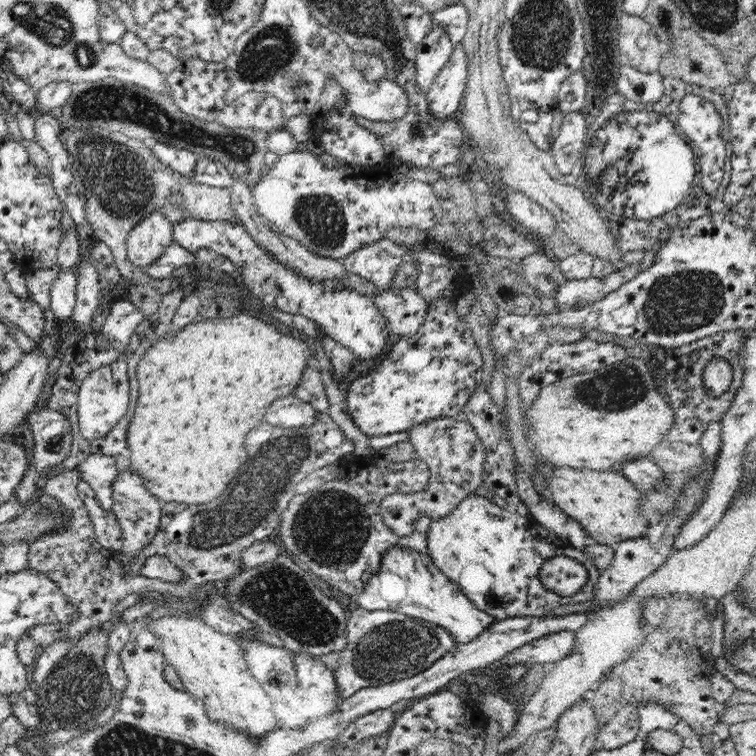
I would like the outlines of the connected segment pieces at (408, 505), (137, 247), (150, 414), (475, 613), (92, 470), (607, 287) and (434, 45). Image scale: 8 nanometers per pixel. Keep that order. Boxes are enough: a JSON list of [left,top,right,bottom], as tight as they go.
[[379,417,485,538],[126,211,173,270],[126,309,313,504],[346,546,496,644],[77,454,119,510],[556,257,646,307],[416,23,456,96]]

